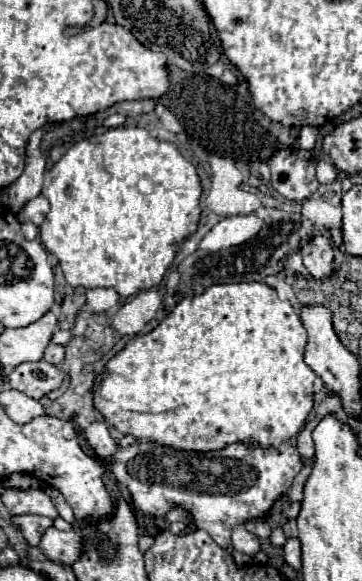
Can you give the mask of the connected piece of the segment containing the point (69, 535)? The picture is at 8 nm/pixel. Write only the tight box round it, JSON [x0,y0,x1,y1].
[40,528,82,564]

